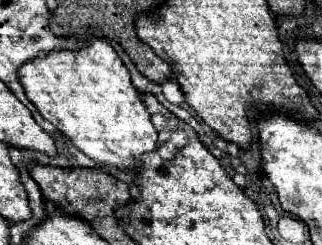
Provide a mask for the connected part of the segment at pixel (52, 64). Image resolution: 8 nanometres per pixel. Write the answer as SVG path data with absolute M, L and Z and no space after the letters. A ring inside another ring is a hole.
M95 38L95 40L91 42L89 48L83 48L83 50L79 50L79 52L61 50L61 52L41 54L37 60L31 60L31 62L27 62L27 64L23 64L23 66L19 68L19 80L21 80L21 84L23 84L25 92L27 92L27 96L31 98L31 102L35 104L35 108L39 110L39 114L41 114L45 120L53 122L55 128L57 128L59 132L63 132L63 134L65 134L65 136L67 136L83 154L87 154L89 158L93 158L97 164L113 166L113 168L119 168L119 170L133 170L133 168L139 168L139 166L143 164L143 154L155 152L157 146L159 146L159 144L157 144L157 130L155 130L155 126L151 124L151 114L149 114L147 106L141 102L141 92L133 86L131 74L129 74L127 66L123 64L123 60L119 58L119 54L117 54L105 40L101 40L101 38Z

